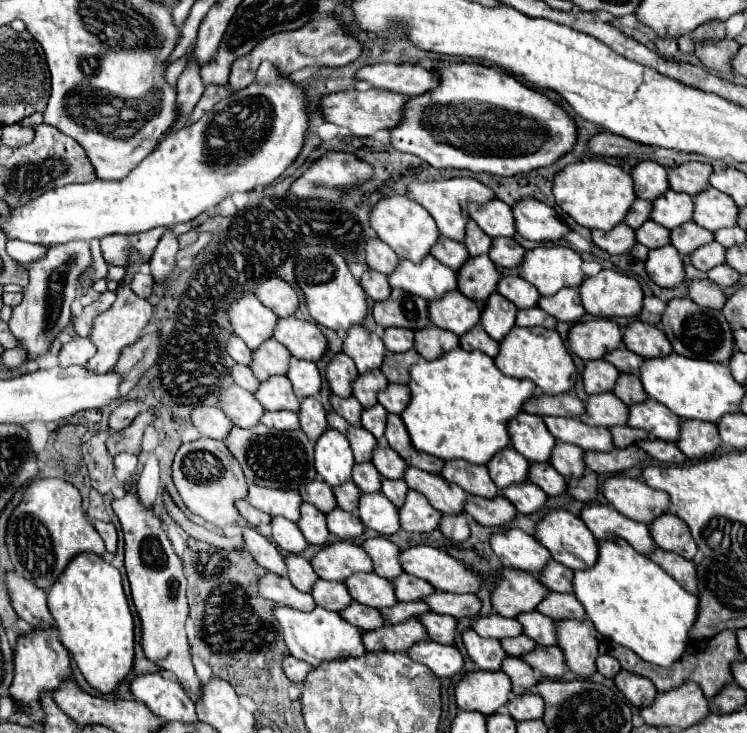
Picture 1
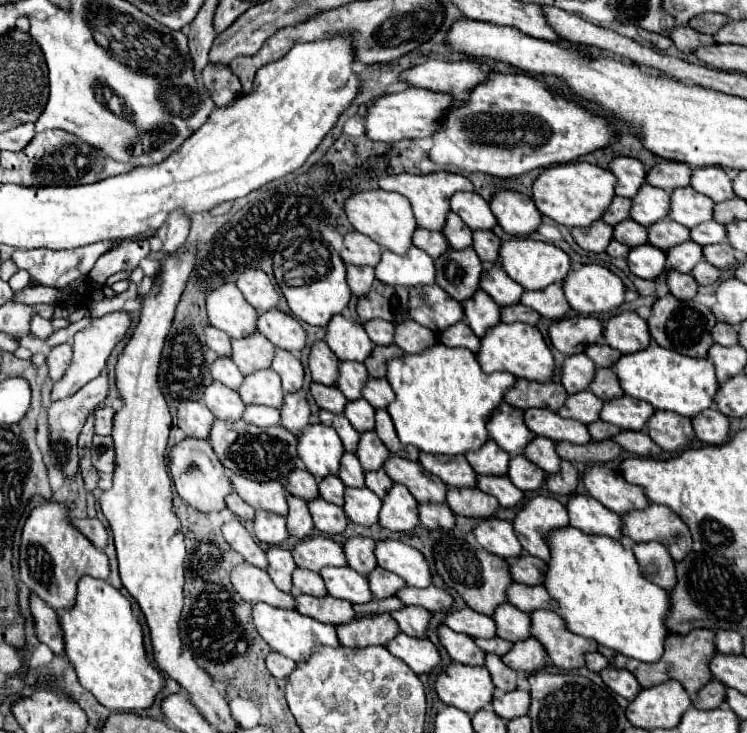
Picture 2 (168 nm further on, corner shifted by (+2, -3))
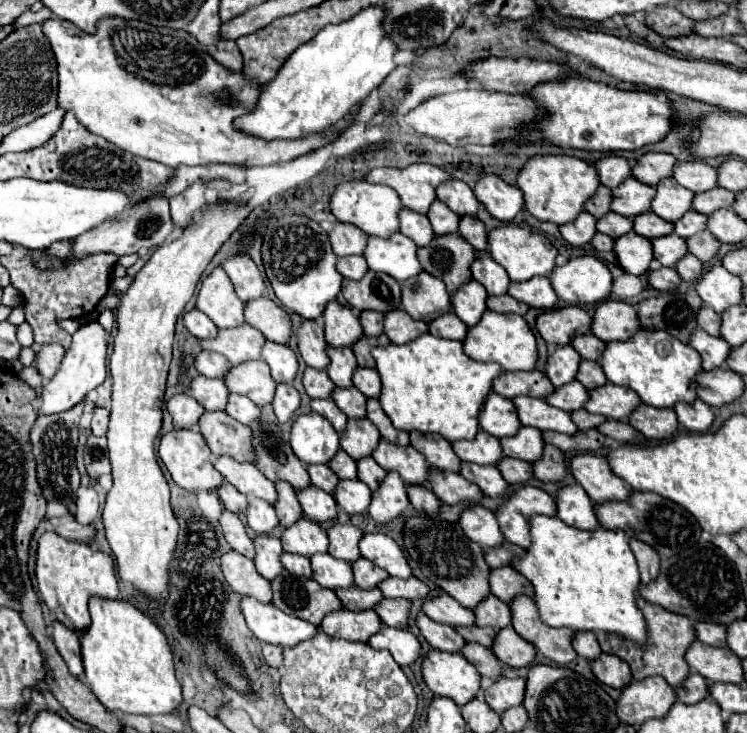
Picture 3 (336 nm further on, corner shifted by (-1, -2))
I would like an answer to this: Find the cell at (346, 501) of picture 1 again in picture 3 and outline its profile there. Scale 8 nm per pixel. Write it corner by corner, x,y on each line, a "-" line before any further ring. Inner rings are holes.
307,466
307,472
311,476
313,486
317,486
329,494
335,492
339,478
337,478
337,474
333,474
333,470
329,466

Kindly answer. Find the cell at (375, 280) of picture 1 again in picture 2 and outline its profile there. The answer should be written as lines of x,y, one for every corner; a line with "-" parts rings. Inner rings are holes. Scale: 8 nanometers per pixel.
346,267
346,281
354,295
366,295
370,291
370,285
374,281
374,267

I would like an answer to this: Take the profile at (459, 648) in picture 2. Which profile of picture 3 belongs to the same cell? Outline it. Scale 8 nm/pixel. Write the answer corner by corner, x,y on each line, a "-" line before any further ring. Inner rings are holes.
419,614
417,616
417,626
421,630
421,634
427,638
427,642
435,648
435,650
443,650
443,652
461,652
463,646
467,644
455,628
449,628
445,624
433,622
429,616

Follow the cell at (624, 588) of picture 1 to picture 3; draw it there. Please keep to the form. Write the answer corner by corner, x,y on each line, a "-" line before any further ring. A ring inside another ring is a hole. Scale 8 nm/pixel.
533,516
529,520
533,544
527,554
519,560
513,560
513,568
521,572
535,586
535,604
539,608
539,616
547,626
553,628
571,628
571,630
589,630
589,632
609,632
617,634
625,640
635,642
639,648
647,646
649,628
645,624
645,616
637,606
641,578
635,556
629,548
629,538
621,530
605,530
597,528
593,532
579,530
575,526
567,526
555,516

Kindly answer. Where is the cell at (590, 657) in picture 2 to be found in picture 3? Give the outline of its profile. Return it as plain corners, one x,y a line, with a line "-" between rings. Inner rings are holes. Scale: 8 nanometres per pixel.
577,634
573,638
573,646
575,646
575,652
589,662
593,662
601,656
601,648
599,648
595,634

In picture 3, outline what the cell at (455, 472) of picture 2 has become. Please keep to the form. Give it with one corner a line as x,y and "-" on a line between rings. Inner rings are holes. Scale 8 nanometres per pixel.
411,434
411,446
419,450
429,466
443,472
461,472
461,458
453,452
453,446
445,438
429,438
429,434

